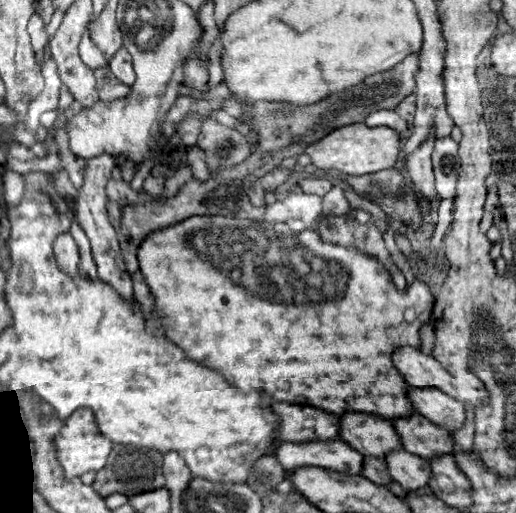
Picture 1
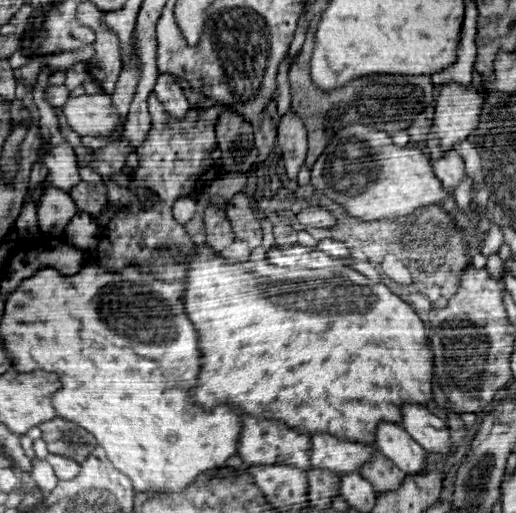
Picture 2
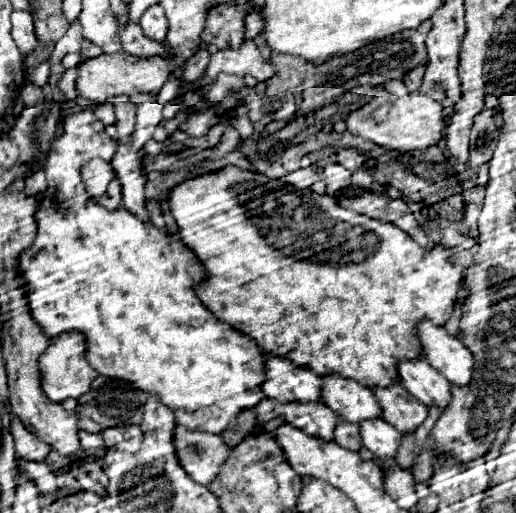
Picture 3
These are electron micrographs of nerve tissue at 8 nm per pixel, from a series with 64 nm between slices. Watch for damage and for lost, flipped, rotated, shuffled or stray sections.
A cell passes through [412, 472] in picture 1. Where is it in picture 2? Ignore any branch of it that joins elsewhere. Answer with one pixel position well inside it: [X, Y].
[353, 487]

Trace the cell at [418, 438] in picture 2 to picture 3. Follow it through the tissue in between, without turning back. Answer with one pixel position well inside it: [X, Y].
[440, 348]

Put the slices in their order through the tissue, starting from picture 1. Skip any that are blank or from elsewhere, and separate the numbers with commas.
1, 3, 2

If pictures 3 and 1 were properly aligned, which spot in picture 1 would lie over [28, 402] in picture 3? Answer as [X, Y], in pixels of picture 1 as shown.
[51, 481]

